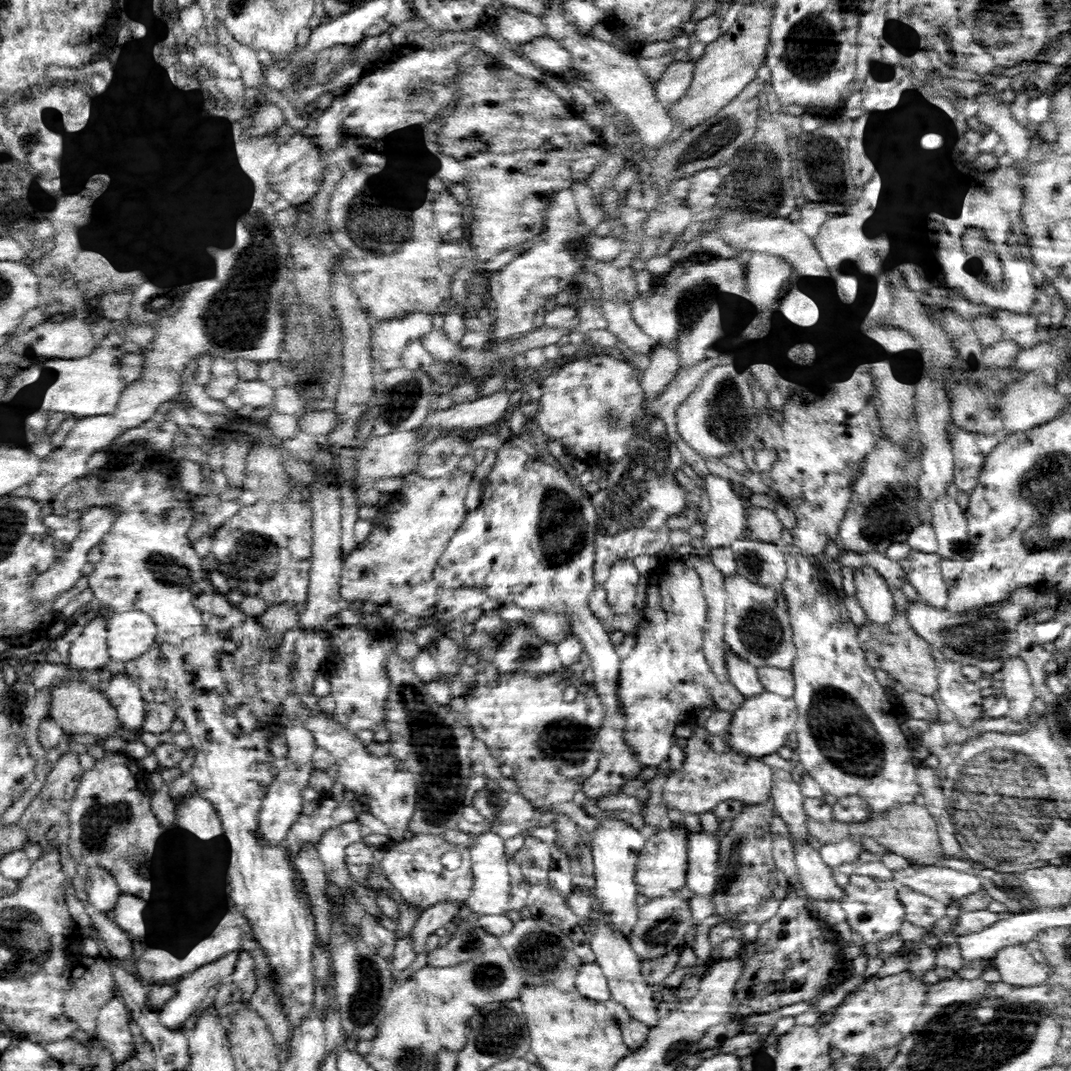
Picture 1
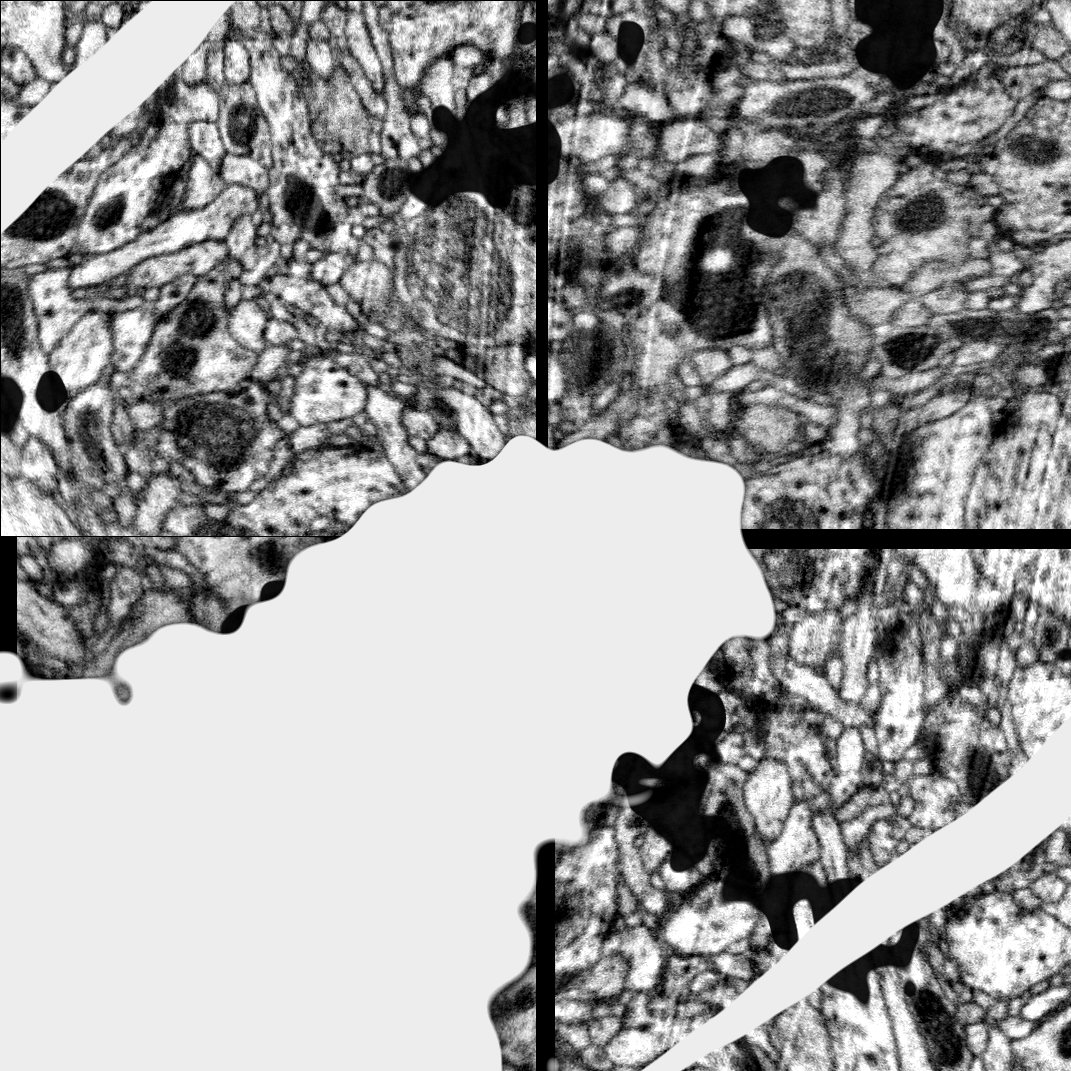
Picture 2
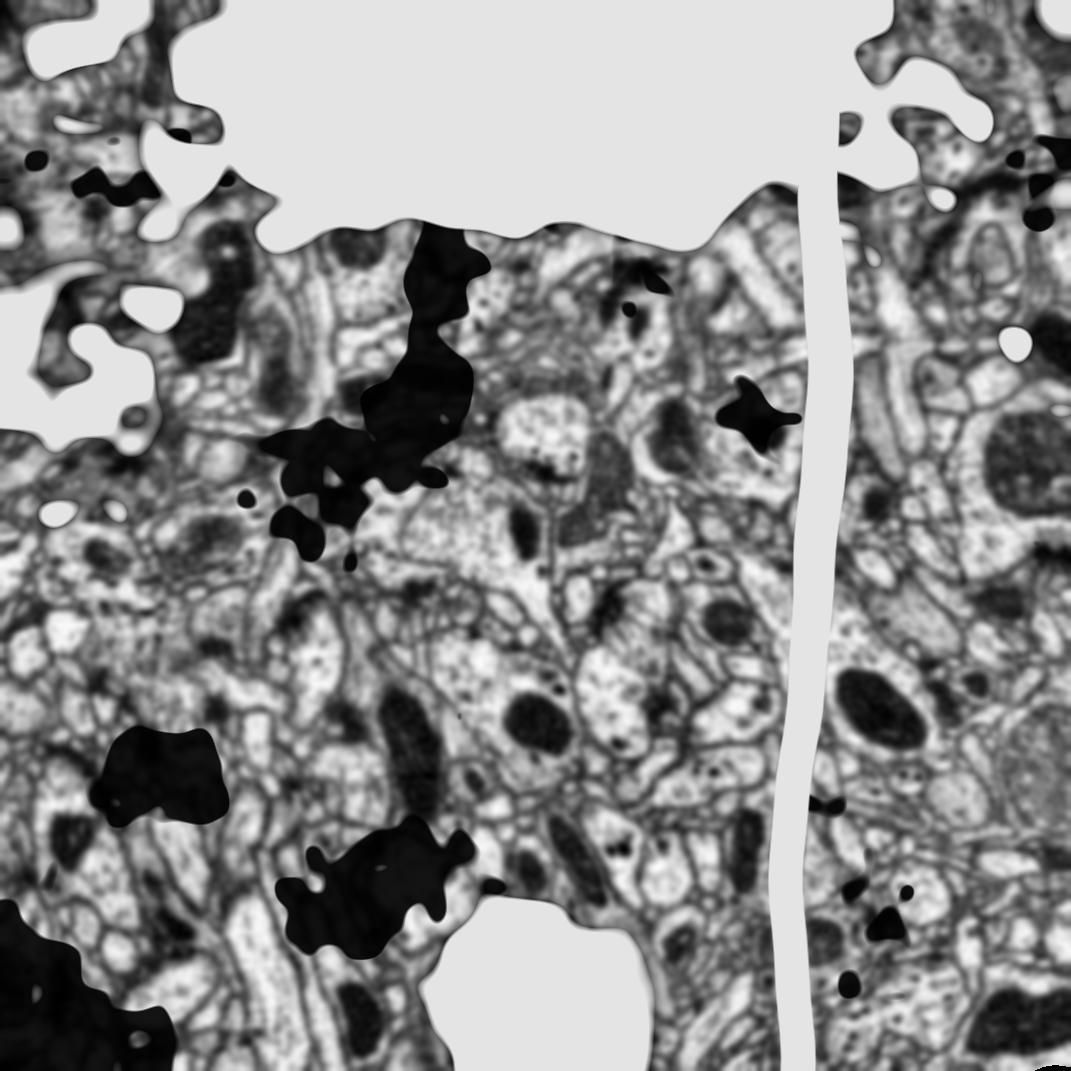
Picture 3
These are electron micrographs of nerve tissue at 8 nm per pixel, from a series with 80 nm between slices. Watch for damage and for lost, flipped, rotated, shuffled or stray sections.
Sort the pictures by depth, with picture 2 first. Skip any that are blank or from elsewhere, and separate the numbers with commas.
2, 3, 1

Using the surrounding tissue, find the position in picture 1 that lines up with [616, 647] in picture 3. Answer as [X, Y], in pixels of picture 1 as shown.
[656, 655]

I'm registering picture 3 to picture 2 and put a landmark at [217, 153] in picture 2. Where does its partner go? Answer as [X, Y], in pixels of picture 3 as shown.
[704, 653]

